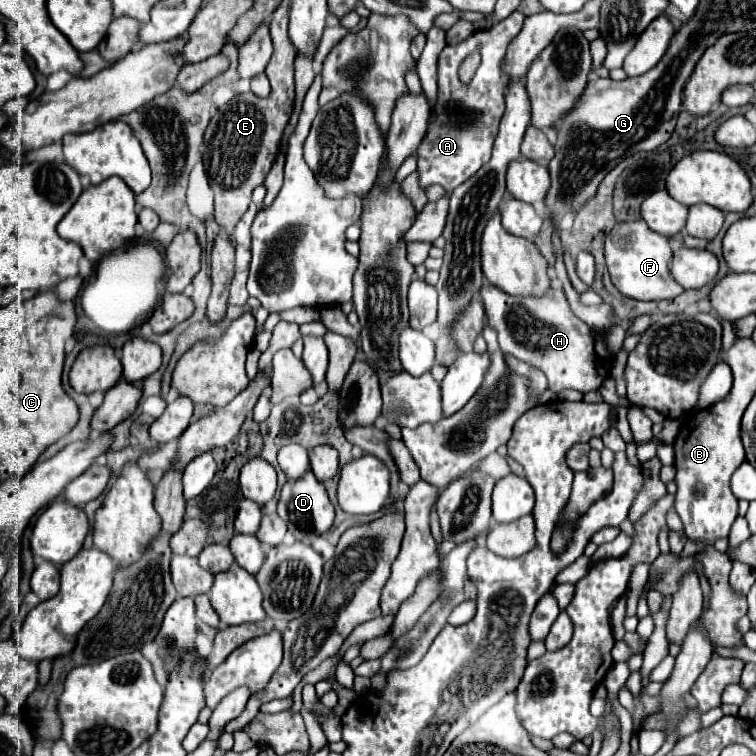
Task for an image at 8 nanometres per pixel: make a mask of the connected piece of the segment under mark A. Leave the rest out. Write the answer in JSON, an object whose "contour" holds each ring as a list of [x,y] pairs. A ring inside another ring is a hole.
{"contour":[[[511,13],[505,21],[491,29],[481,29],[469,35],[457,45],[447,45],[437,63],[437,103],[435,121],[429,123],[427,133],[417,147],[417,173],[419,187],[425,191],[431,185],[441,185],[447,193],[473,177],[491,157],[491,147],[497,137],[497,125],[505,111],[505,89],[509,75],[503,71],[503,61],[511,41],[519,35],[525,15]],[[479,51],[481,63],[469,83],[461,83],[459,67],[471,55]]]}

